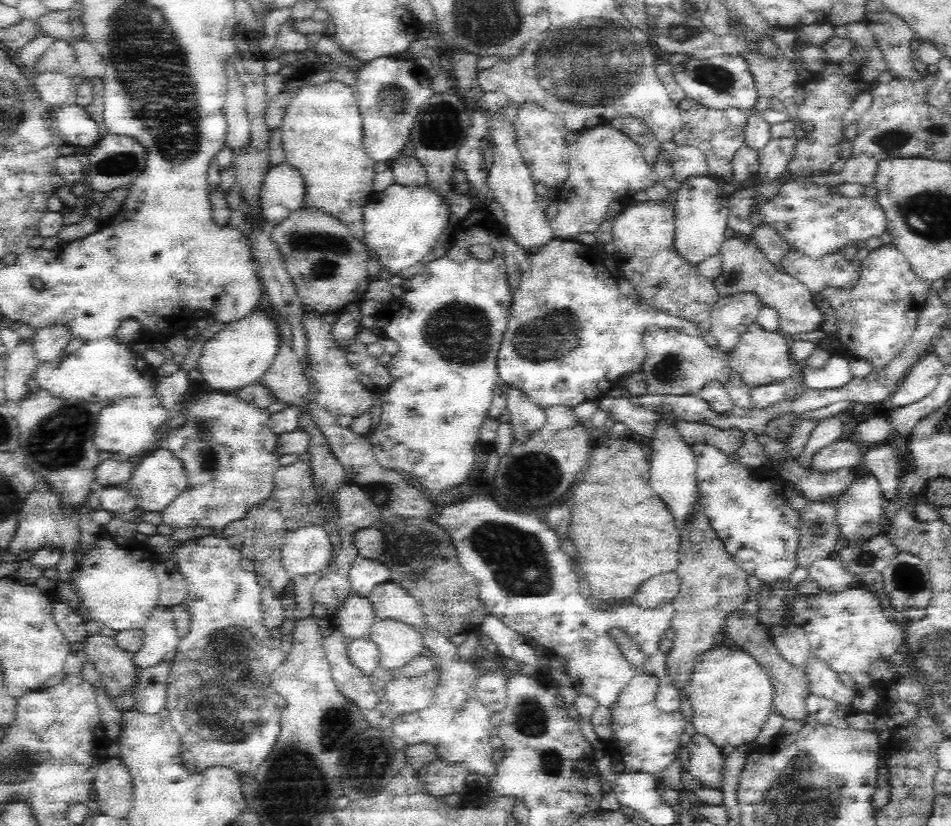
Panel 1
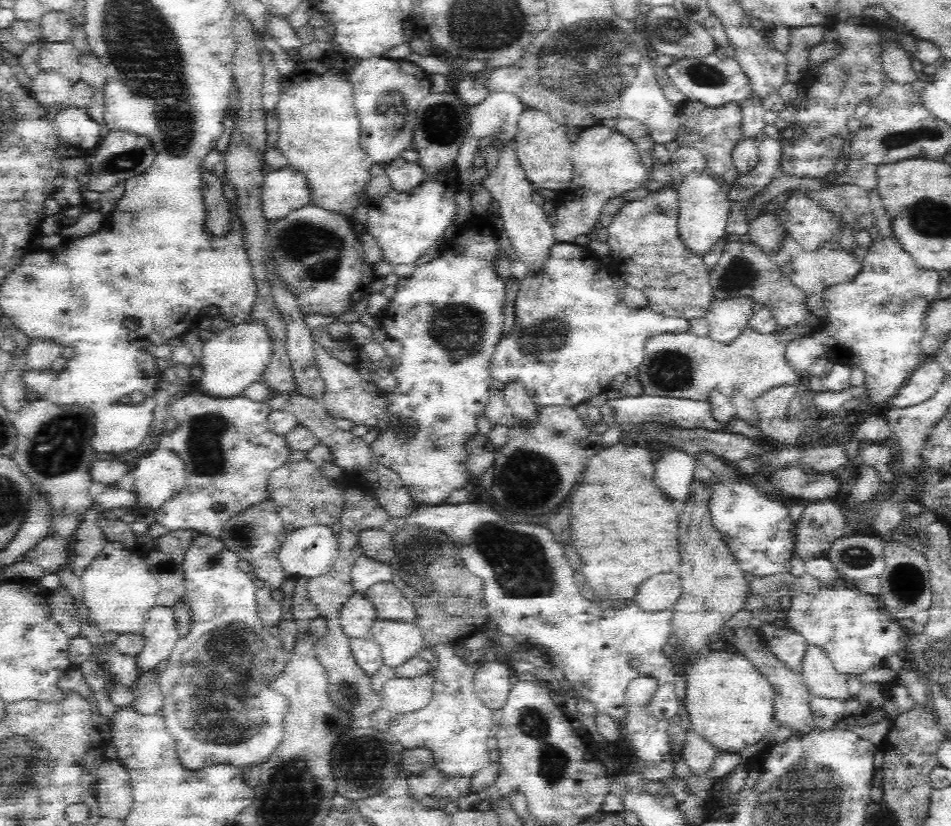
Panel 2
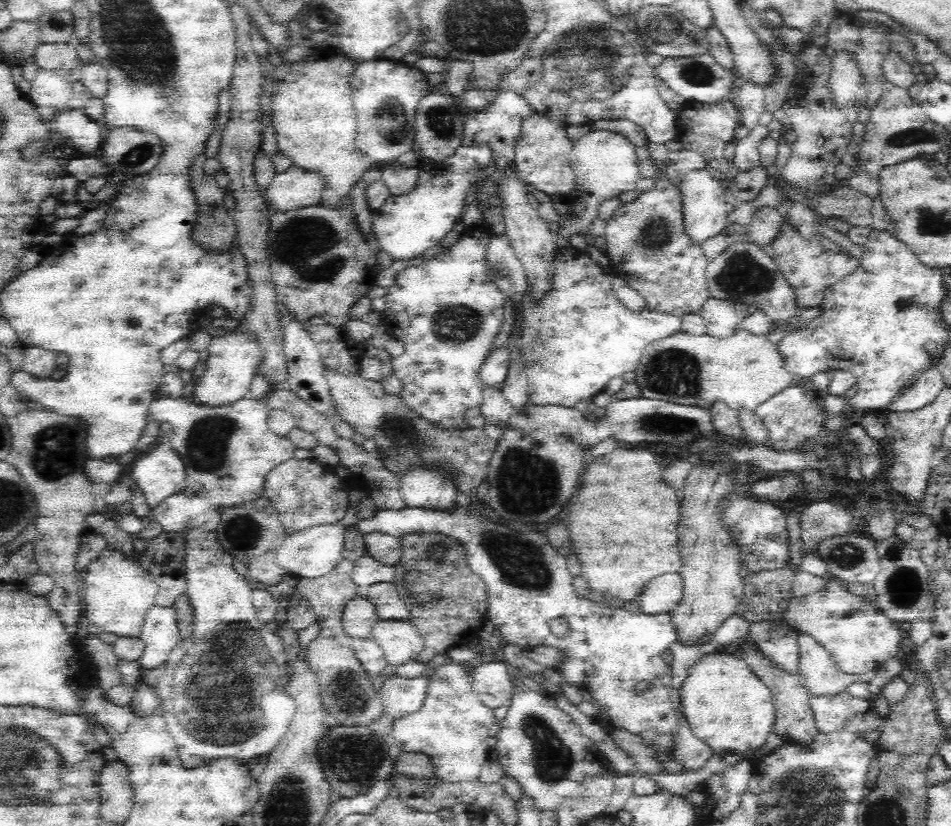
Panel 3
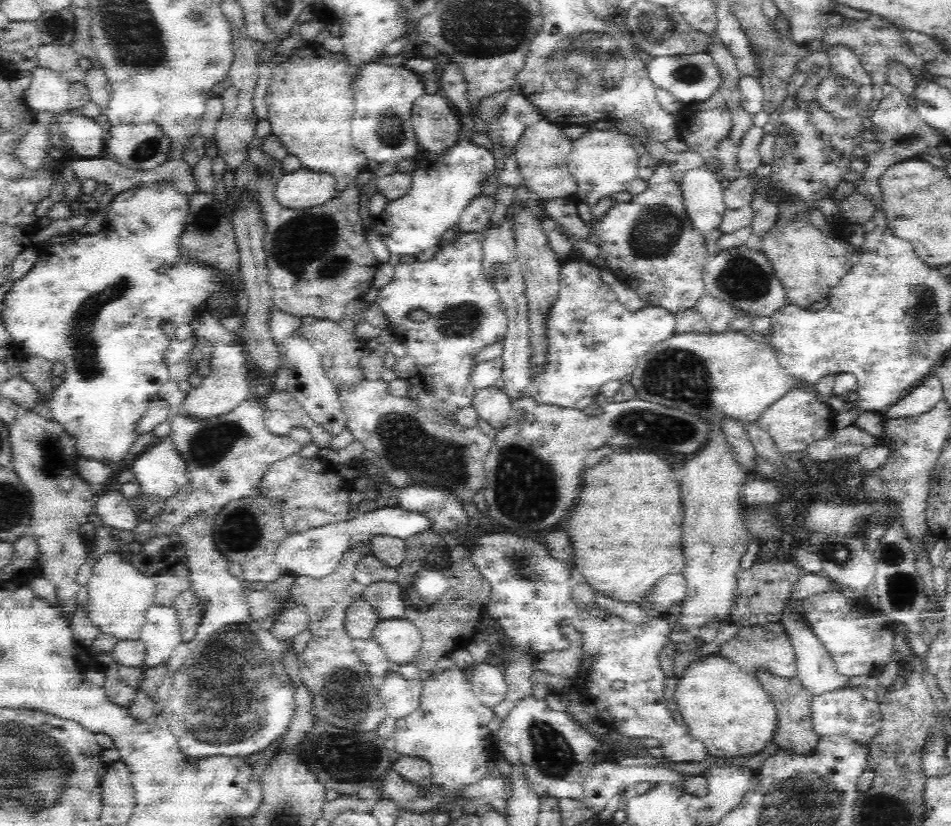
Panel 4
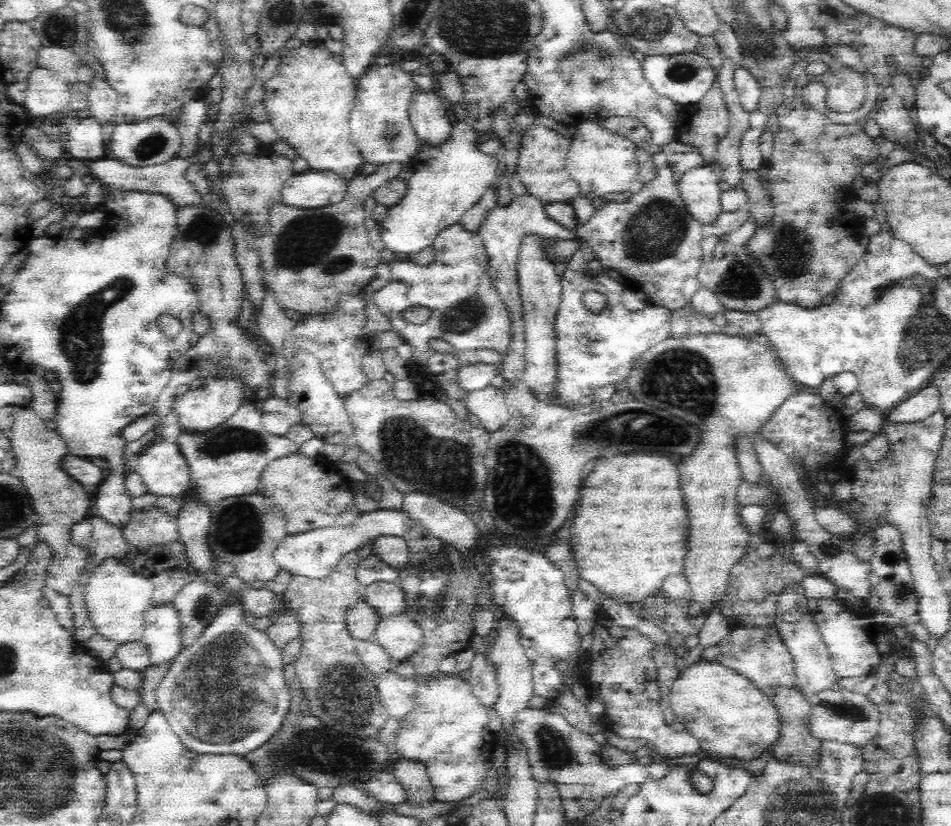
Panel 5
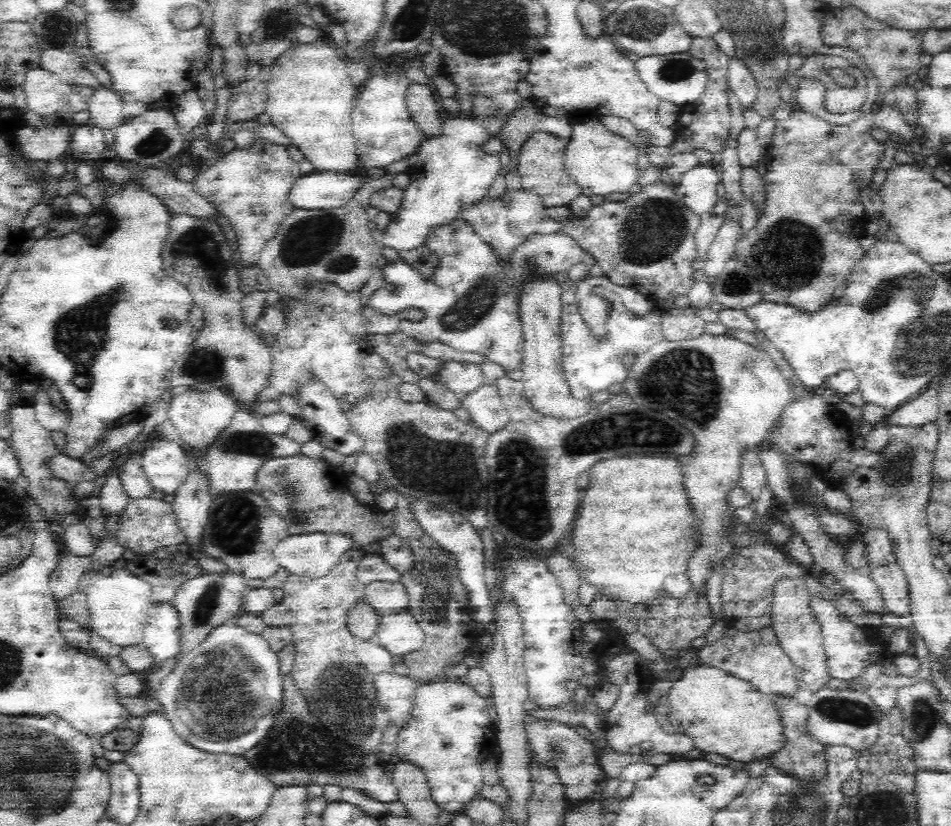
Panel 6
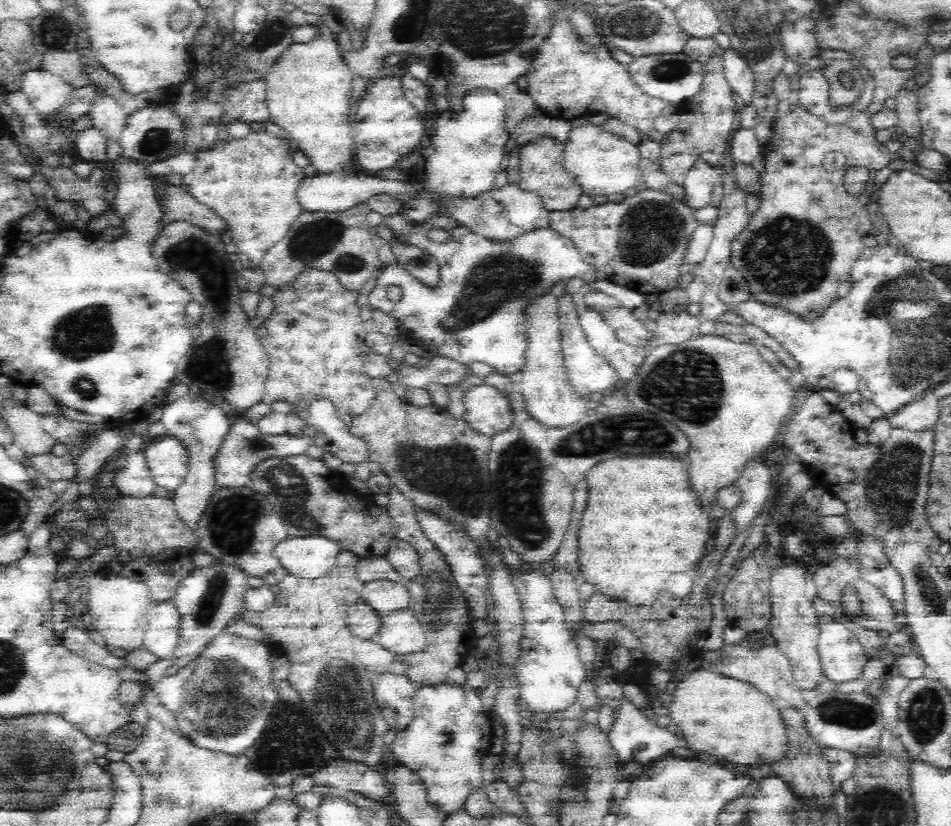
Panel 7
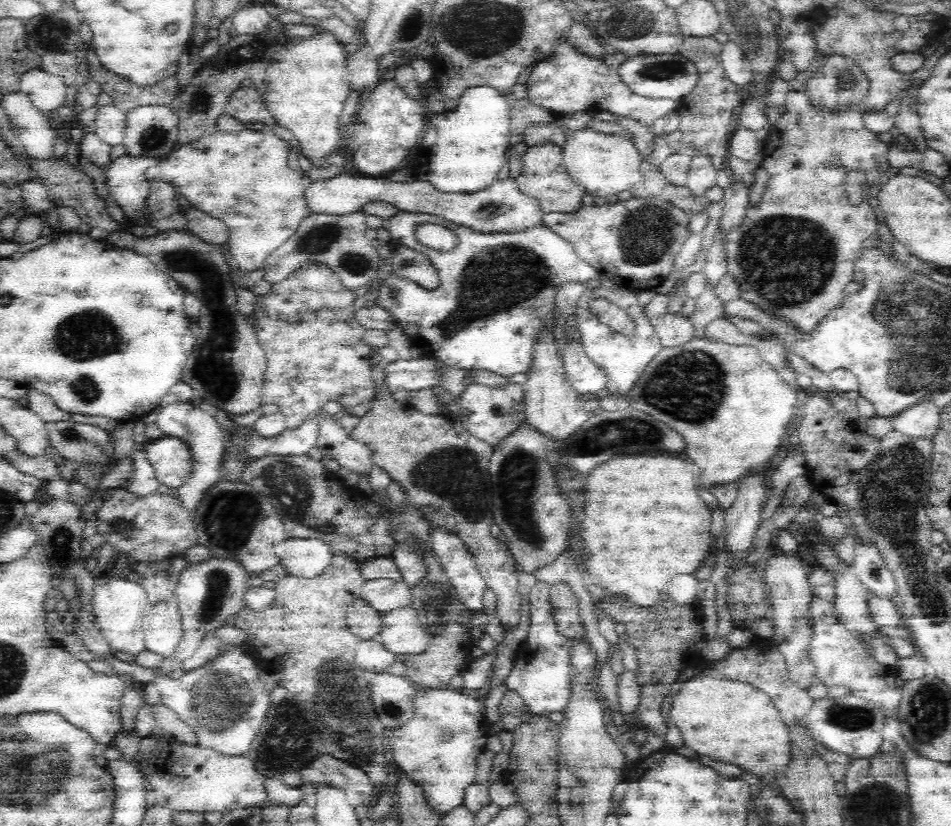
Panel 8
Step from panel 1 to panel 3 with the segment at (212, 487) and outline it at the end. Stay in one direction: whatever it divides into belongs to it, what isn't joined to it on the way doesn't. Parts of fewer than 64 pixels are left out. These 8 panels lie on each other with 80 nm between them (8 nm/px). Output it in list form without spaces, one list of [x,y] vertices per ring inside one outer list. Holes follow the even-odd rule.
[[[189,393],[183,398],[161,398],[150,404],[149,420],[160,419],[172,426],[171,448],[185,463],[187,480],[184,490],[173,494],[162,501],[150,512],[148,520],[158,522],[166,532],[186,531],[188,529],[216,532],[221,524],[222,511],[226,508],[245,505],[257,501],[264,494],[266,476],[270,470],[282,462],[294,457],[297,449],[287,437],[273,434],[267,424],[269,408],[264,400],[258,401],[245,396],[237,401],[222,406],[212,406],[200,402]]]

